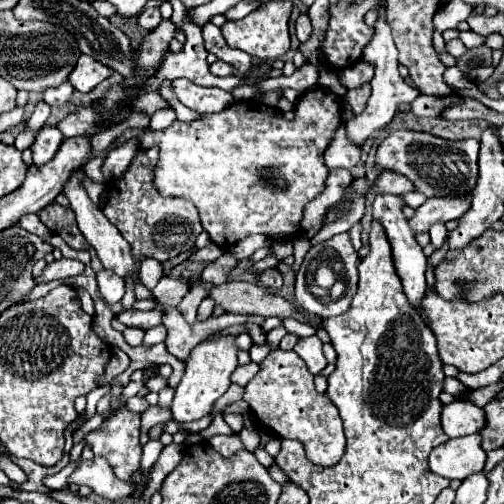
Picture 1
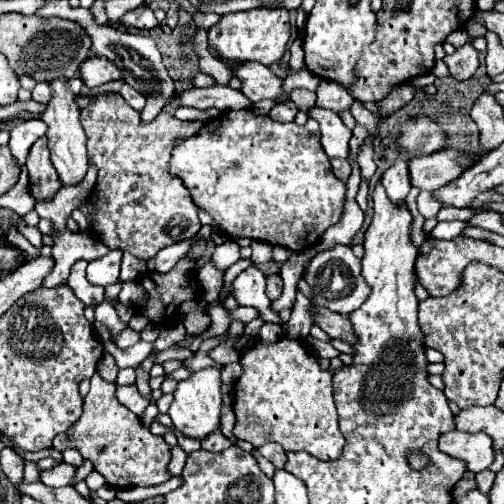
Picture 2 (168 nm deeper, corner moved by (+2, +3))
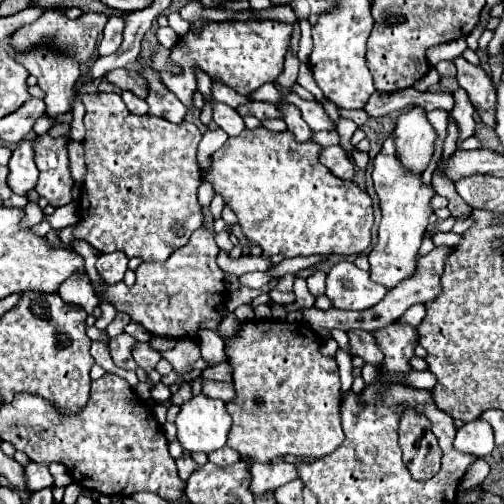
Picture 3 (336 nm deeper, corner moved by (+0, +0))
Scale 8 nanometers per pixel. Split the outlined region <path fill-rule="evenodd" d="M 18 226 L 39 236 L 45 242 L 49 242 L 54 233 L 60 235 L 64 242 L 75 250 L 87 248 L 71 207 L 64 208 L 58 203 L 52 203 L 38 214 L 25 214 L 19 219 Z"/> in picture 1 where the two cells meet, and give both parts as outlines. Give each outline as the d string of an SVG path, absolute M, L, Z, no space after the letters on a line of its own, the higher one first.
M52 203L44 210L40 210L37 217L54 234L60 235L71 248L75 250L87 248L87 243L77 226L76 217L71 207L64 208L58 203Z
M25 214L25 216L19 219L18 226L21 226L25 231L29 233L33 233L39 238L45 240L45 242L49 242L50 238L53 236L53 231L49 230L41 219L37 217L37 214Z

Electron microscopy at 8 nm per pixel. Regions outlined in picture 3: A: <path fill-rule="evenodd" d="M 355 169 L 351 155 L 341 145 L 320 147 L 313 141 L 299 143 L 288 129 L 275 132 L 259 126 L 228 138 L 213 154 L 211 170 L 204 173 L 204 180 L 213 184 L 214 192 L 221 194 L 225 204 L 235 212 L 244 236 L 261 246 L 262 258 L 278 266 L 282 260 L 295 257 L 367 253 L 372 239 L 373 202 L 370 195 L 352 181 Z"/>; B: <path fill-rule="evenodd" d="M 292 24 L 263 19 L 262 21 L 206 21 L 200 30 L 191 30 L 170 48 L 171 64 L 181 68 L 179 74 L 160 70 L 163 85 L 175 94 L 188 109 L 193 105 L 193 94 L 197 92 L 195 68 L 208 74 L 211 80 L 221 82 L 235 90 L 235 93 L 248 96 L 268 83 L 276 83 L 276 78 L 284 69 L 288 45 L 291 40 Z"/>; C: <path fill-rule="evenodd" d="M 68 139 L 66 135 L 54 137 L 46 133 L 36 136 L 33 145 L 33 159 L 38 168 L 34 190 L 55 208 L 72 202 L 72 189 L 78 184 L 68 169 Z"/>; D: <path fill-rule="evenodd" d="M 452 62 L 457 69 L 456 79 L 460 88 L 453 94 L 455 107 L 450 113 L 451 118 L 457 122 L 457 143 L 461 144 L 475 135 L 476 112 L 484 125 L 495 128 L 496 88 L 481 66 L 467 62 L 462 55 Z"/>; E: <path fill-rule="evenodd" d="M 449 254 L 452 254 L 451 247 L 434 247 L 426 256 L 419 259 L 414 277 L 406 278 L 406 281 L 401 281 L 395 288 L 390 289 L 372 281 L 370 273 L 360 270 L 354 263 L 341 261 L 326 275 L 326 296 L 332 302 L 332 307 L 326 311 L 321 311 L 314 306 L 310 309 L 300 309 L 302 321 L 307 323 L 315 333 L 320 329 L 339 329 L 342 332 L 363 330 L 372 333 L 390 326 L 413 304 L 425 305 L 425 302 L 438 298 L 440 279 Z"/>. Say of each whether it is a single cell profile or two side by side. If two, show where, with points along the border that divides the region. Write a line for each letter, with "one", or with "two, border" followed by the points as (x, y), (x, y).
A: two, border (321, 147), (318, 151), (318, 159), (334, 175), (351, 181)
B: one
C: one
D: two, border (460, 86), (466, 92), (468, 100), (476, 111)
E: two, border (388, 289), (379, 301), (365, 309), (344, 310), (332, 307)

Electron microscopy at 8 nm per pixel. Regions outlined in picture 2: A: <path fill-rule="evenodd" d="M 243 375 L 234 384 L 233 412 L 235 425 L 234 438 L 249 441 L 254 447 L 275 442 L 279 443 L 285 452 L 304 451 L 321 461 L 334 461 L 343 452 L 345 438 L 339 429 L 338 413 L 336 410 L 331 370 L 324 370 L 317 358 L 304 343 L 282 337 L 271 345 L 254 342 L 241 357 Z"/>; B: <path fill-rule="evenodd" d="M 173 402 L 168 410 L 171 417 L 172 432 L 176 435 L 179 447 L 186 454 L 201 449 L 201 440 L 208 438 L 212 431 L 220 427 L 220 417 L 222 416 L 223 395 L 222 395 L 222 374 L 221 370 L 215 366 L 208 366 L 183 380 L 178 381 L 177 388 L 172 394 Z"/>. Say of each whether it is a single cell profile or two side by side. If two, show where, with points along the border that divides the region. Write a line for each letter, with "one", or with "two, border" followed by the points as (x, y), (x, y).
A: one
B: two, border (172, 428), (174, 427), (180, 432), (200, 440)

